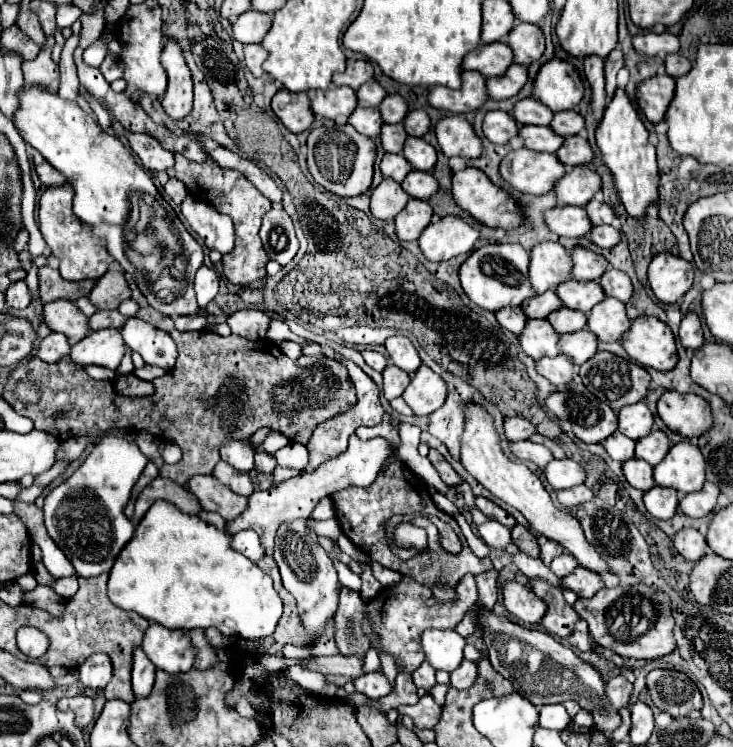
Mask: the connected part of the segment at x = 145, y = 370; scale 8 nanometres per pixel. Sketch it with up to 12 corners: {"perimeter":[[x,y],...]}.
{"perimeter":[[144,364],[134,370],[140,380],[154,380],[166,370]]}

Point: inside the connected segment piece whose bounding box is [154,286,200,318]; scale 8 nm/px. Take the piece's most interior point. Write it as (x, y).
(186, 305)

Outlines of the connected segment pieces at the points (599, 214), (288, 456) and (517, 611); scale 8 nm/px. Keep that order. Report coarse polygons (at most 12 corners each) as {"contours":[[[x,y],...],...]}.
{"contours":[[[590,200],[584,206],[594,226],[612,224],[612,208]],[[304,444],[284,446],[274,456],[280,466],[306,466]],[[516,580],[502,582],[506,610],[524,624],[540,622],[544,600]]]}

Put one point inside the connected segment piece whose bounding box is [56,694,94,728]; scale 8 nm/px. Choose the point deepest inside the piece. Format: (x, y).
(83, 705)

